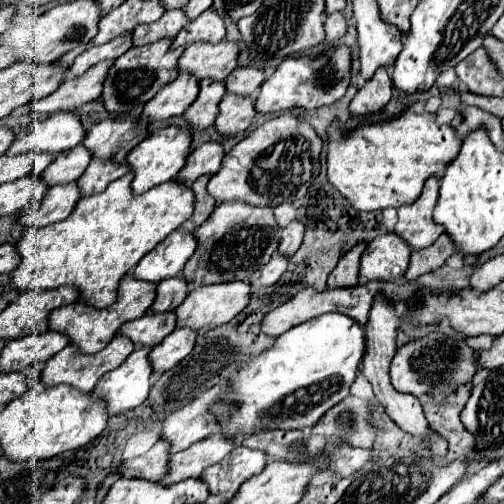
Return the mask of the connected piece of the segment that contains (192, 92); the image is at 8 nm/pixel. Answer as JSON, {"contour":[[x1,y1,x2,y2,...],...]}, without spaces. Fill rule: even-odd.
{"contour":[[179,73,177,79,165,85,161,93,157,93,157,97,153,97,145,105,141,117,145,117,149,123,155,123,169,119,173,115,181,115,197,99,197,95,199,95,197,77,193,77,191,73]]}

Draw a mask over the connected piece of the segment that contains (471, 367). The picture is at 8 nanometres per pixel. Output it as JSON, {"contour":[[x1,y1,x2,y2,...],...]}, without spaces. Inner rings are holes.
{"contour":[[431,333,423,339,411,341,403,345,389,367,391,383,399,393,409,393,409,395,433,395,439,401,445,399,447,395,455,393,455,389,463,383,471,383,477,371,475,363,475,351,457,337,441,337,437,333]]}

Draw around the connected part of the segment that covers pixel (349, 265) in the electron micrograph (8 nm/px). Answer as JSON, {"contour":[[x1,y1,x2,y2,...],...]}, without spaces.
{"contour":[[355,245,349,253,345,253,345,257,339,259,337,267,329,275,327,287,337,289,337,287,355,287,355,285,359,285,357,267,359,267,359,259,361,259,363,251,365,251,365,245]]}

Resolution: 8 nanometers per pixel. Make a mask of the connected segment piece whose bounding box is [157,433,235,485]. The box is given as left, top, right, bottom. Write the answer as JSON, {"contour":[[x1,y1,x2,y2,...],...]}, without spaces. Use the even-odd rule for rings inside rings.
{"contour":[[219,433,205,437,205,441,197,441,197,445,191,445,189,449,181,453,173,453,167,461,167,473,157,483,161,485,173,485,191,477,199,477,201,471,207,465,217,463,229,449,233,449,235,443,229,439,223,439]]}

